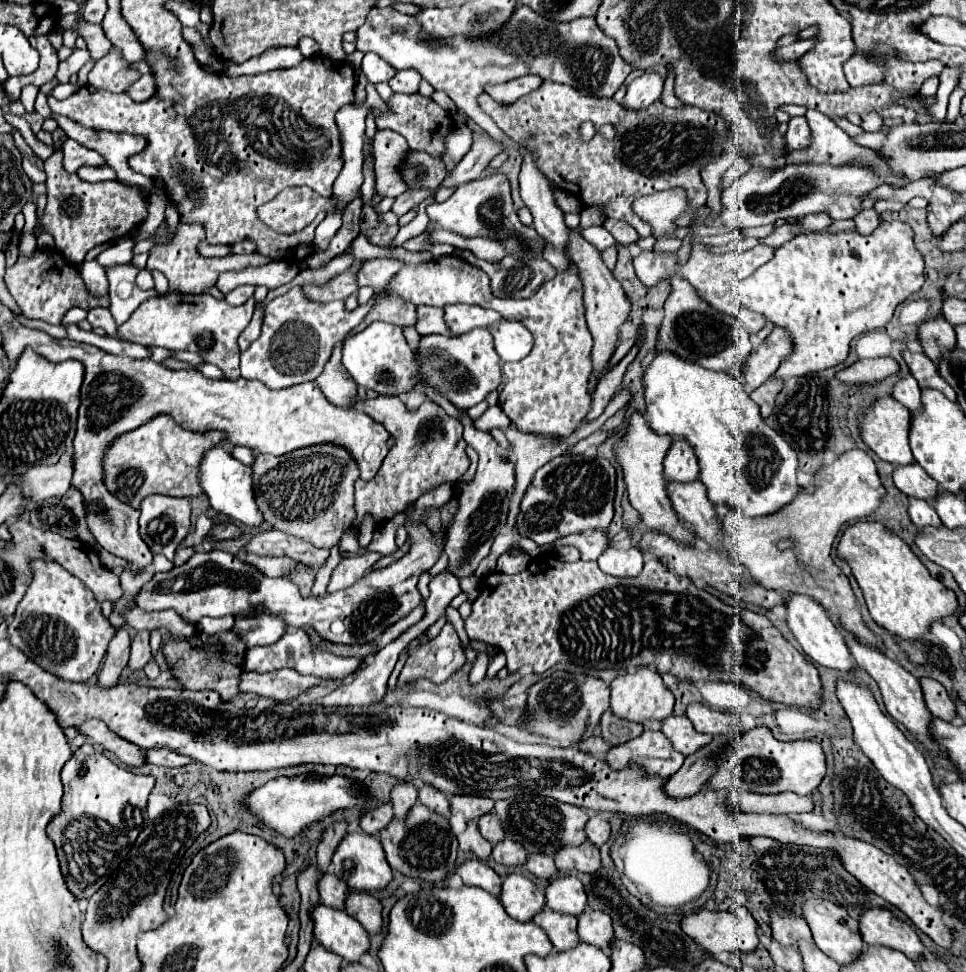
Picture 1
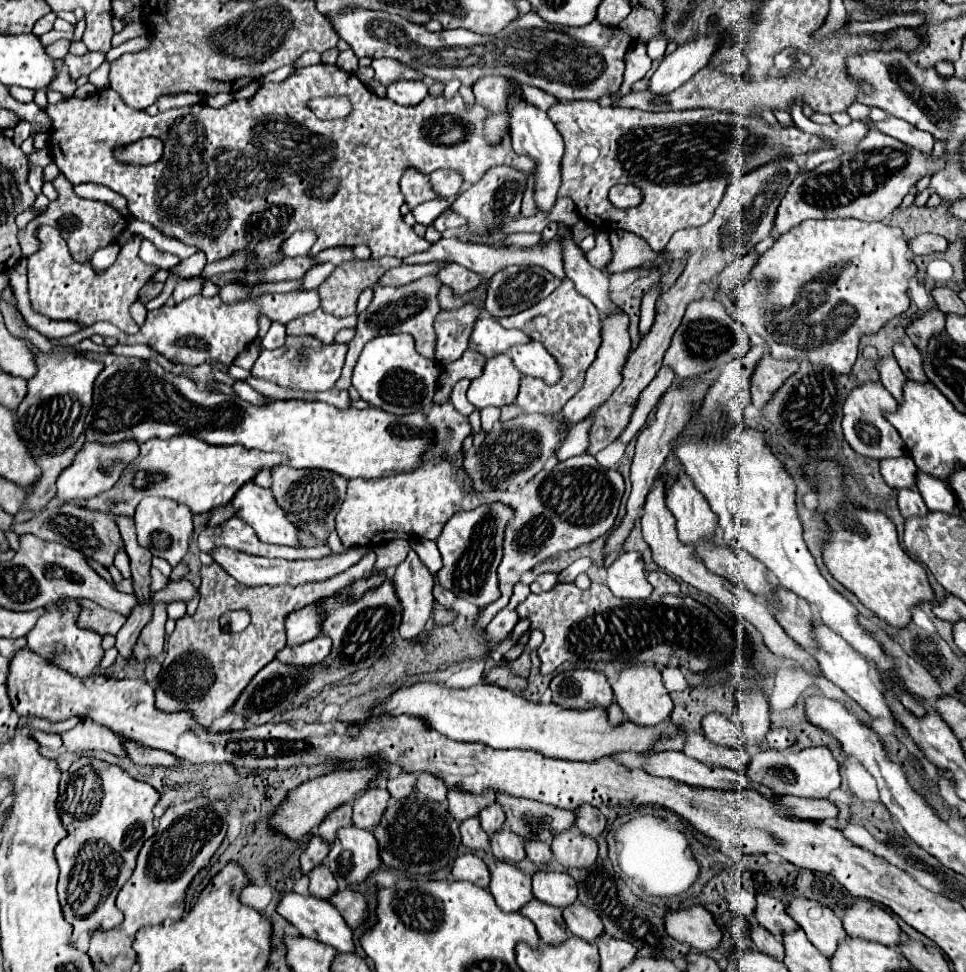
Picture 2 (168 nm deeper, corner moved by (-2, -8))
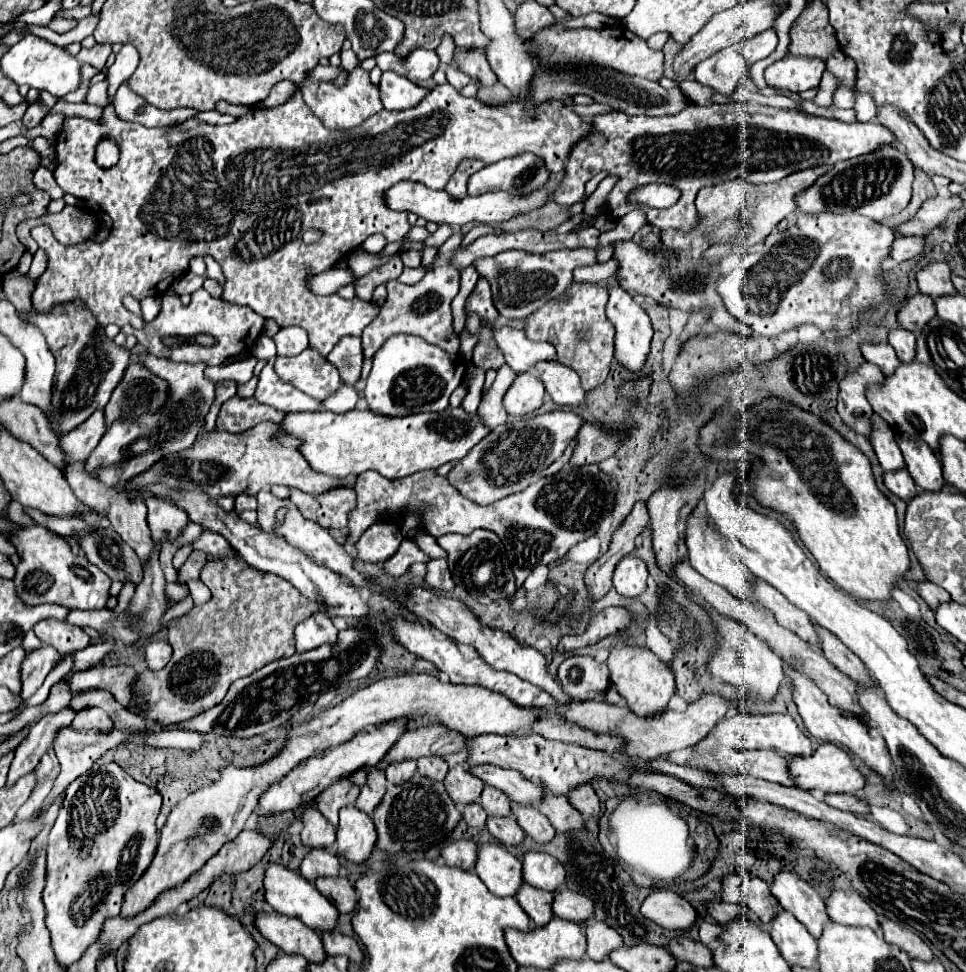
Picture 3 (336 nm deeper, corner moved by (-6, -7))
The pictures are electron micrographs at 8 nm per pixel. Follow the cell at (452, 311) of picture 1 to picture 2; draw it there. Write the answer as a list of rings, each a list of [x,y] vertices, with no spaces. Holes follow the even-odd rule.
[[[484,314],[474,326],[474,332],[470,338],[470,348],[478,350],[486,358],[492,358],[498,354],[506,354],[508,348],[512,348],[516,344],[526,344],[526,342],[532,342],[532,340],[524,332],[508,330],[508,328],[500,326],[498,320]]]

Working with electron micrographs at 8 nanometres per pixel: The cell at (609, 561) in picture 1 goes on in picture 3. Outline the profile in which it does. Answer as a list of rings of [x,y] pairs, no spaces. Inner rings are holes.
[[[626,555],[614,571],[614,589],[622,597],[638,597],[646,591],[646,563],[634,555]]]

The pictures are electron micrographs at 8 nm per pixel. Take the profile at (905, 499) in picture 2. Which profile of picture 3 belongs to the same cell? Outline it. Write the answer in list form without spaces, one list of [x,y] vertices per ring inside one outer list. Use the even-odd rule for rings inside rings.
[[[890,471],[890,473],[884,473],[884,485],[896,495],[900,497],[902,501],[910,501],[916,497],[918,489],[916,489],[916,483],[914,479],[910,479],[908,471]]]

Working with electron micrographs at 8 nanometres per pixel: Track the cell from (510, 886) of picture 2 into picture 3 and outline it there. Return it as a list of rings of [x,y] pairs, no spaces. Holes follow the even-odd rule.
[[[496,843],[478,847],[476,875],[498,897],[514,897],[524,883],[522,861]]]

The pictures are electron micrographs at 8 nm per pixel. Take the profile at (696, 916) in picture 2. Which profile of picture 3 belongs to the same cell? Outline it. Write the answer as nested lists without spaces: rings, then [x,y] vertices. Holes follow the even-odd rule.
[[[658,889],[642,903],[644,915],[670,931],[688,931],[696,925],[698,913],[696,909],[674,891]]]

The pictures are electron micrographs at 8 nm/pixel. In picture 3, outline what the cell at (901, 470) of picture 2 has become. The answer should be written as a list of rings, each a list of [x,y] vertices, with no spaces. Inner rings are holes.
[[[874,415],[874,433],[872,433],[870,441],[874,445],[876,457],[884,471],[900,471],[906,467],[904,455],[894,441],[892,429],[878,415]]]

